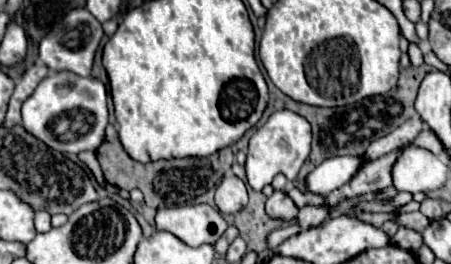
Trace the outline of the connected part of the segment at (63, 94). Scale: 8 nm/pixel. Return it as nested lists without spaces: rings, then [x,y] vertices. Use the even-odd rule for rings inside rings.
[[[50,70],[48,76],[38,84],[32,96],[22,106],[22,126],[46,142],[46,146],[58,152],[78,154],[84,150],[98,150],[104,142],[104,132],[108,126],[108,100],[106,100],[106,86],[98,78],[82,78],[74,72],[54,72]],[[62,120],[70,120],[68,132],[62,136],[58,134],[58,124]]]

